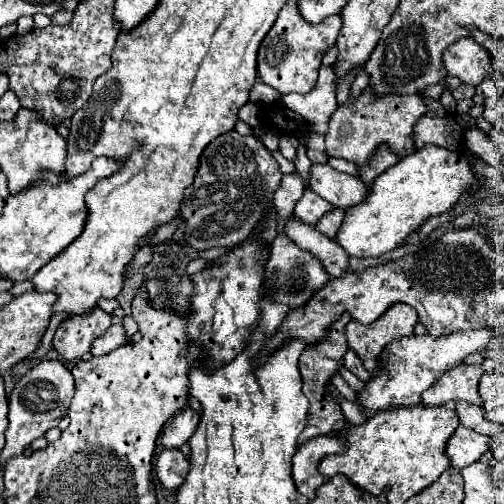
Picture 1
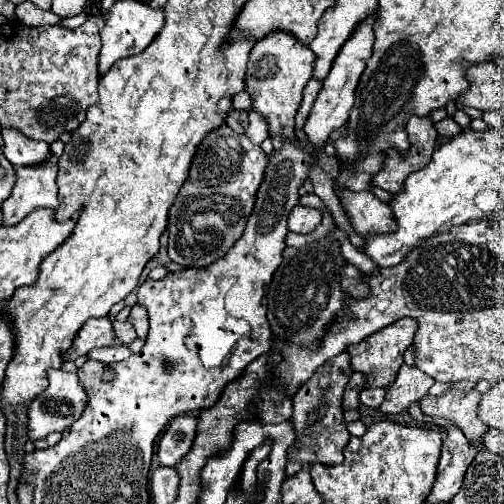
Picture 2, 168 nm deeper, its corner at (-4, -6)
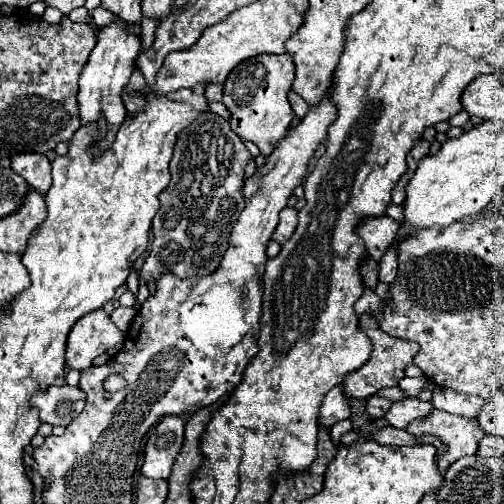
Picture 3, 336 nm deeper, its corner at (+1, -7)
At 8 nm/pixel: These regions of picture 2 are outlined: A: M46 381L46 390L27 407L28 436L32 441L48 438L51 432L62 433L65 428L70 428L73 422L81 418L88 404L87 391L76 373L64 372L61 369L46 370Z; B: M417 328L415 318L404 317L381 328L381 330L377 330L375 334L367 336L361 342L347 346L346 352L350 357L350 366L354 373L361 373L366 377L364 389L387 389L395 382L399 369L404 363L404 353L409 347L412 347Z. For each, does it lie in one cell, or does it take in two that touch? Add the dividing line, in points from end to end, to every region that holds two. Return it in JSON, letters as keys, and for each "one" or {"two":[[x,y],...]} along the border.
{"A":"one","B":"one"}

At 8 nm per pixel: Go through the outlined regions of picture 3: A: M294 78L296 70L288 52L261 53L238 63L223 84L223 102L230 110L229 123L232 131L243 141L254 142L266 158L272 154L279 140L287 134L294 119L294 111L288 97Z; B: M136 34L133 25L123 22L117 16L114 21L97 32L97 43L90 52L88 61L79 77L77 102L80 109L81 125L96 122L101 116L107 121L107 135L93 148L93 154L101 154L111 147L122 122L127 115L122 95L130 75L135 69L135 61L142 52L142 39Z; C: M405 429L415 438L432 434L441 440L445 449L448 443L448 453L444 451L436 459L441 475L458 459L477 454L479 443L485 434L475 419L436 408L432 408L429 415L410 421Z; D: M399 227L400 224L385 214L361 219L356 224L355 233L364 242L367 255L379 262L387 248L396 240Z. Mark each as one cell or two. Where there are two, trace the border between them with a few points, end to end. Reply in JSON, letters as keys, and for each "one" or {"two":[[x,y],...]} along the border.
{"A":"one","B":"one","C":"one","D":"one"}

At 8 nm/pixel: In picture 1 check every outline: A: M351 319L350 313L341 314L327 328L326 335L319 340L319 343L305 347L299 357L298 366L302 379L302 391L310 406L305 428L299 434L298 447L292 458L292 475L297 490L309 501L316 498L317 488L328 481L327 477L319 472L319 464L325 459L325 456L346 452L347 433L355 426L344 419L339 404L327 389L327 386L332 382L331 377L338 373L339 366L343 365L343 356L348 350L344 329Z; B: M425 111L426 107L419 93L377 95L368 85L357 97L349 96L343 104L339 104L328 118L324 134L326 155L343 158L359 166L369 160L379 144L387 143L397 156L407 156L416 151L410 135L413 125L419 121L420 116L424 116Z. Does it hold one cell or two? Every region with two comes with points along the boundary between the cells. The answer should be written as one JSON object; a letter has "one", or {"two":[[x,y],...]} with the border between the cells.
{"A":{"two":[[345,420],[343,426],[336,432],[316,435],[298,445]]},"B":"one"}

